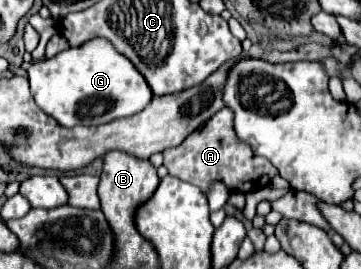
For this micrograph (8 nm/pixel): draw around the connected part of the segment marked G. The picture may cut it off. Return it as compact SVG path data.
M105 38L87 40L85 44L67 48L53 58L23 62L23 68L29 76L31 94L37 106L65 128L79 124L99 126L117 118L133 116L155 98L133 62L121 56Z

